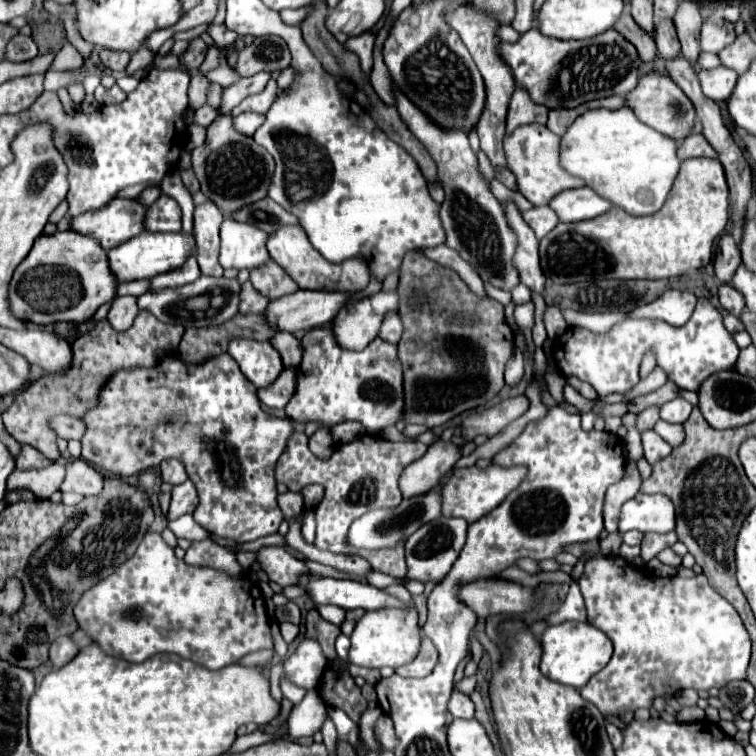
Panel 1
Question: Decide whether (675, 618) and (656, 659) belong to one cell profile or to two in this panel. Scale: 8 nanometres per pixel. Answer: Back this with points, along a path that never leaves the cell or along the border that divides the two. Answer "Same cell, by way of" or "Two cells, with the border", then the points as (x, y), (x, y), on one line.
Same cell, by way of (660, 637)

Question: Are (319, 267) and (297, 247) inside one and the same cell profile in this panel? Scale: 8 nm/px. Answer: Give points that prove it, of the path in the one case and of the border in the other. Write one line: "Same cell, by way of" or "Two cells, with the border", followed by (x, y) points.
Same cell, by way of (304, 266)

